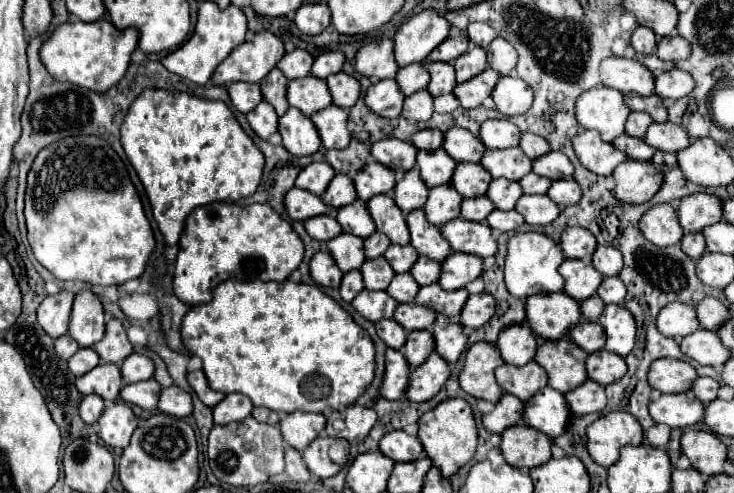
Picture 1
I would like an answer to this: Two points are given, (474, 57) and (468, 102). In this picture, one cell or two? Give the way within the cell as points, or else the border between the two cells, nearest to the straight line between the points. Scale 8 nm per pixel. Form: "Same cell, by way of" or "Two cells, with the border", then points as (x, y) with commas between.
Two cells, with the border (457, 84), (465, 83), (468, 82), (470, 79), (476, 78), (476, 75), (481, 75), (482, 71), (485, 71), (489, 66)

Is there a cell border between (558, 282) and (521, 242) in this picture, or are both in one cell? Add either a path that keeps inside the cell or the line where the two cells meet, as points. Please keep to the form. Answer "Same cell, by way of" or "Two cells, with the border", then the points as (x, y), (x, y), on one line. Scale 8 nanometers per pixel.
Same cell, by way of (552, 281)

